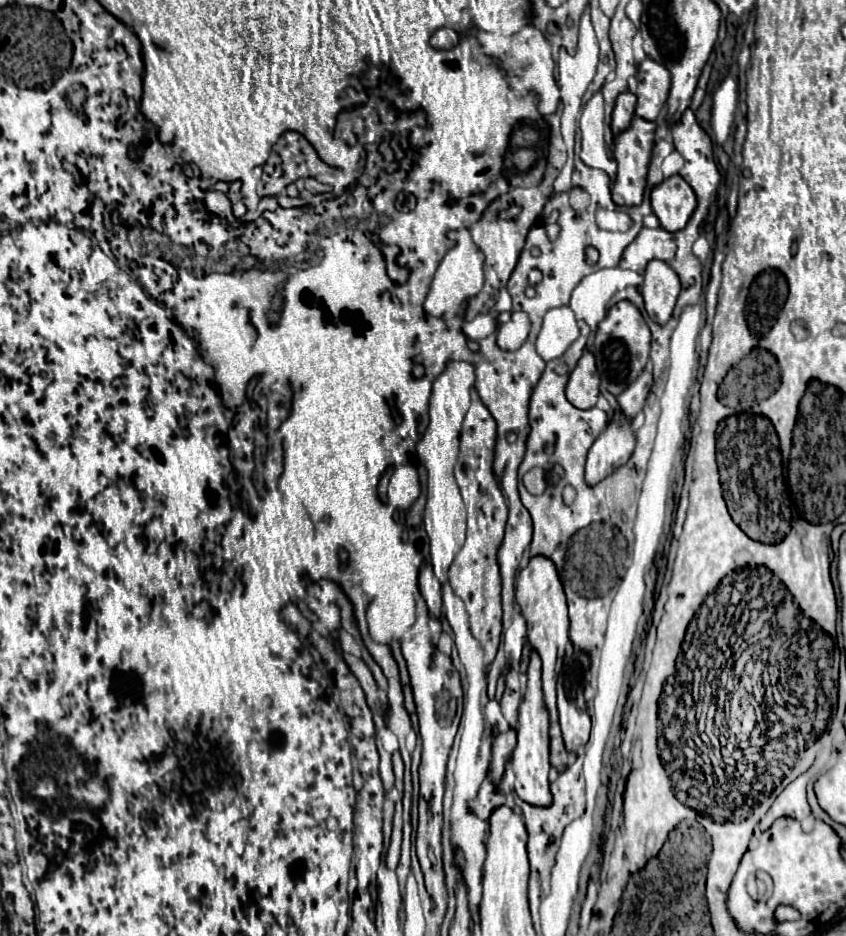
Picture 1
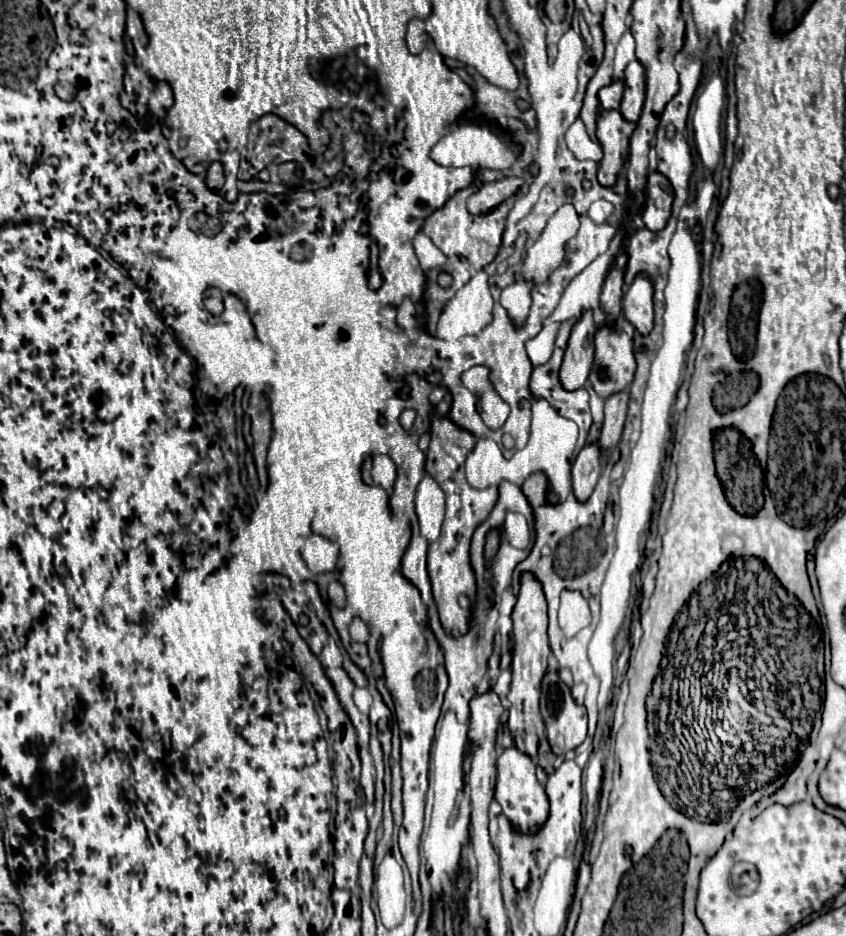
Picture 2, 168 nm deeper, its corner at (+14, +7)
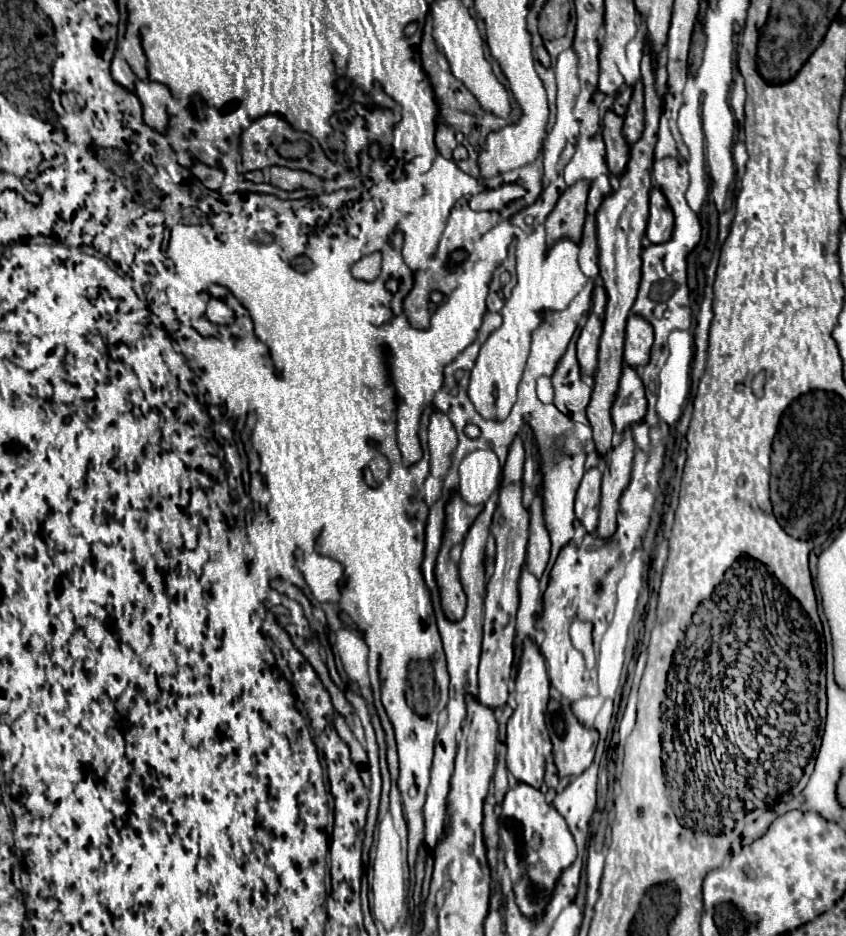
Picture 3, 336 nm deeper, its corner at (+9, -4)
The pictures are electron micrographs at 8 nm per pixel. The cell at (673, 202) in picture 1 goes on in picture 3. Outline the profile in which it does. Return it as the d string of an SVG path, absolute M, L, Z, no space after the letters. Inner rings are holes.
M652 188L650 192L650 218L648 218L648 228L646 228L646 238L652 244L662 244L670 240L674 228L674 214L668 206L666 196L662 194L660 188Z

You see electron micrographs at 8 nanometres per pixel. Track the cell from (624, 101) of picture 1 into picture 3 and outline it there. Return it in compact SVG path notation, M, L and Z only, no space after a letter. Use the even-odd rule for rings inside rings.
M624 86L624 88L618 92L616 102L614 102L614 106L612 106L612 110L614 110L618 116L624 116L624 114L626 114L626 108L628 108L630 96L632 96L632 88L630 88L630 86Z

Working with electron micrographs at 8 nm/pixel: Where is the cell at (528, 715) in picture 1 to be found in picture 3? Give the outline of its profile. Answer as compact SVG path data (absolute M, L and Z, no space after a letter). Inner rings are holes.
M516 784L516 788L508 790L502 804L502 822L500 822L502 846L506 850L506 868L510 872L512 890L516 896L516 904L524 918L540 918L544 914L546 904L554 896L554 886L562 876L566 866L574 864L576 846L566 820L544 800L544 794L532 786ZM540 836L540 846L532 846L532 838Z

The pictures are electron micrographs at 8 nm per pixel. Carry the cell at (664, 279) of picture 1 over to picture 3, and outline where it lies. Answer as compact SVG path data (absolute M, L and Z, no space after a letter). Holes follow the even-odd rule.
M632 314L626 324L624 340L624 364L630 368L646 366L650 360L650 348L654 342L654 330L650 322Z

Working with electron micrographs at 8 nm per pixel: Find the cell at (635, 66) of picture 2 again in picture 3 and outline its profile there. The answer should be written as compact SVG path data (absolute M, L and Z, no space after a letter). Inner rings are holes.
M638 82L634 86L634 94L628 106L628 112L624 116L624 138L628 144L634 144L642 136L644 128L644 86Z

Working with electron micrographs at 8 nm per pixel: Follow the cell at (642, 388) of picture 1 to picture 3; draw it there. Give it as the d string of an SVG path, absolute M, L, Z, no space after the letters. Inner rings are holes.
M630 430L624 432L624 442L612 450L608 456L608 470L602 474L602 502L600 502L600 524L596 536L602 540L610 540L616 530L616 514L618 514L618 498L622 490L630 484L634 458L634 440Z

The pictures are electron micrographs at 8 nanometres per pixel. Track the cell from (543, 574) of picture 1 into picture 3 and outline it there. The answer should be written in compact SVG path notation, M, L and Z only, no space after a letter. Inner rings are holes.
M524 644L524 654L520 660L518 676L516 676L516 710L508 720L508 734L506 734L506 768L508 772L520 782L528 784L534 788L542 786L544 780L544 762L546 756L552 752L552 742L546 730L546 706L548 706L548 690L550 690L550 680L546 672L546 662L540 650L532 644Z

